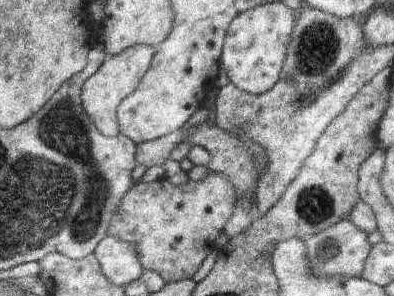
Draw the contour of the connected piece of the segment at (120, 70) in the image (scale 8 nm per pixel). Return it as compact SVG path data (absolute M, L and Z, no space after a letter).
M151 45L130 46L119 54L107 57L99 70L83 83L80 97L84 111L103 136L114 137L120 133L118 114L116 113L118 106L126 96L129 96L137 88L147 69L151 66L155 53L156 48Z

